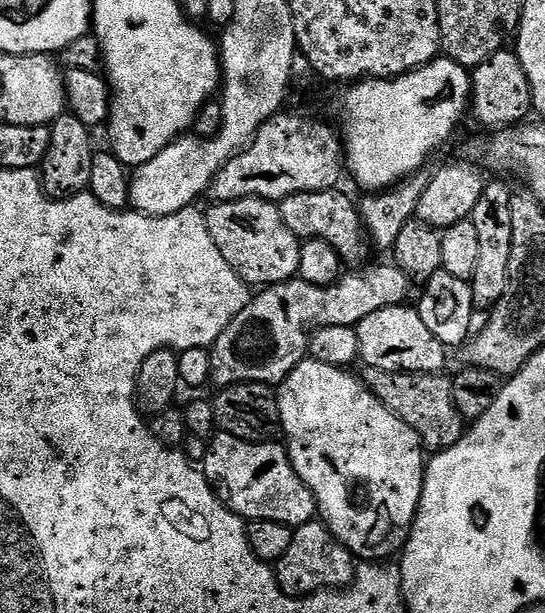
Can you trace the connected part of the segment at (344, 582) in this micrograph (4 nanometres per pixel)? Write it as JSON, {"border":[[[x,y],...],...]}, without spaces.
{"border":[[[316,519],[294,530],[293,543],[289,543],[289,551],[285,551],[283,558],[274,566],[274,571],[279,588],[290,597],[307,597],[311,593],[350,585],[356,568],[357,561],[353,554],[329,532],[322,520]]]}

